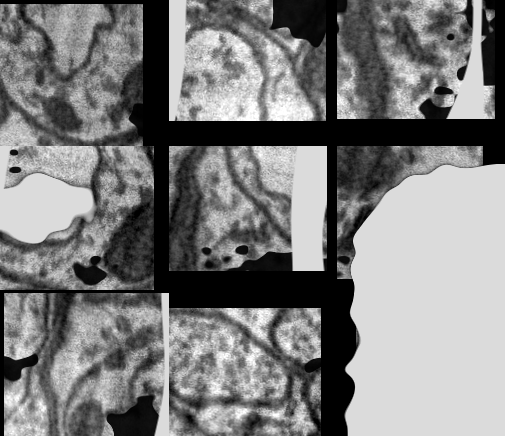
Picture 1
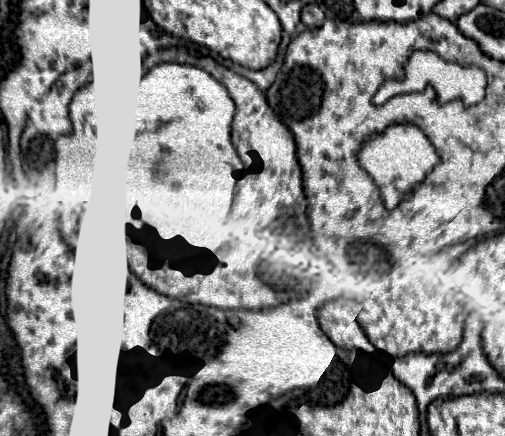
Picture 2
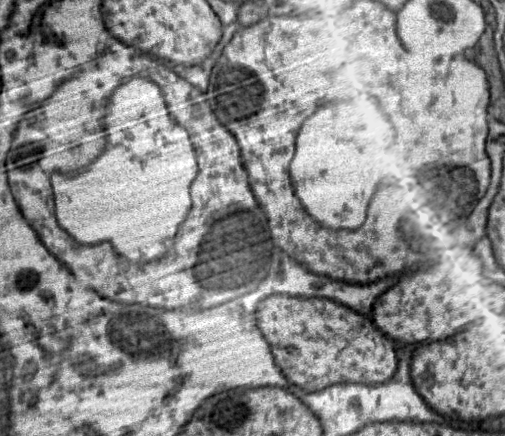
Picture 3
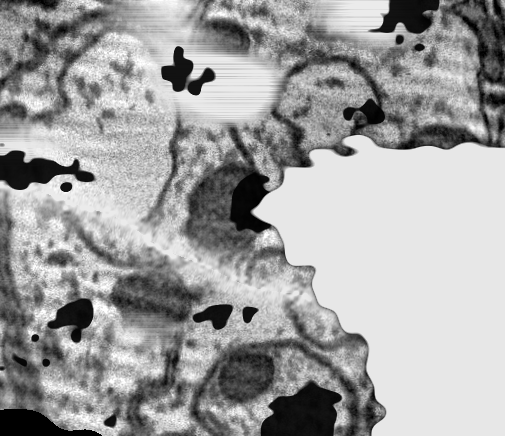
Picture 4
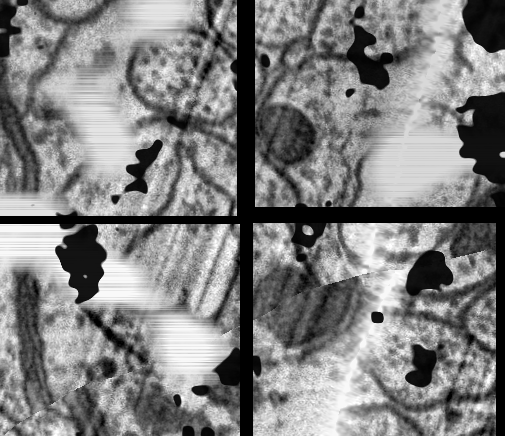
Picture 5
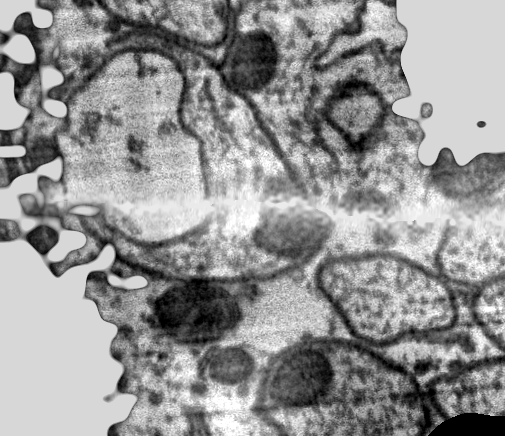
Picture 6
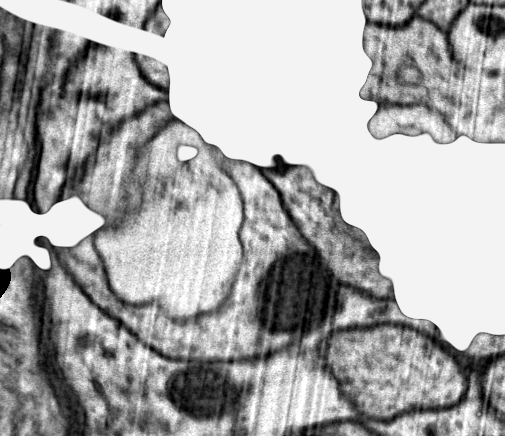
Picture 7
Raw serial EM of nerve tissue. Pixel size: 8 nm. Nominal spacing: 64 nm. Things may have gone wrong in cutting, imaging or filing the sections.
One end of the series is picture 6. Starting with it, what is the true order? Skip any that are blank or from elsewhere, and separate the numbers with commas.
6, 2, 1, 4, 7, 3, 5

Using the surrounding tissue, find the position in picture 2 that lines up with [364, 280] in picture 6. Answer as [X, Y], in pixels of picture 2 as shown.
[385, 290]

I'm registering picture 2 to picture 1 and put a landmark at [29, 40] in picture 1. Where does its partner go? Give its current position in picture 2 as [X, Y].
[350, 184]

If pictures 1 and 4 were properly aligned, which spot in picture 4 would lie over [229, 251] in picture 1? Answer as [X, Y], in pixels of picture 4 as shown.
[48, 274]

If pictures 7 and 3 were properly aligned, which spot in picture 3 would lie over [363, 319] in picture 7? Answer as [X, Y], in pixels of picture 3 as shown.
[303, 289]

